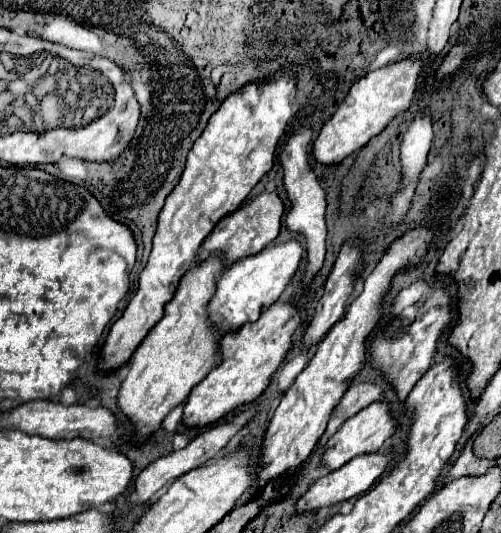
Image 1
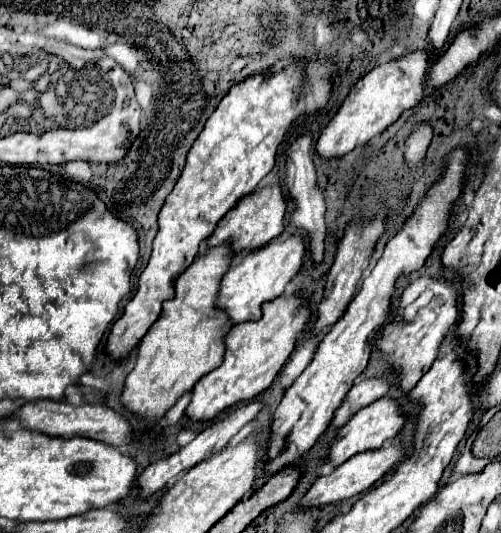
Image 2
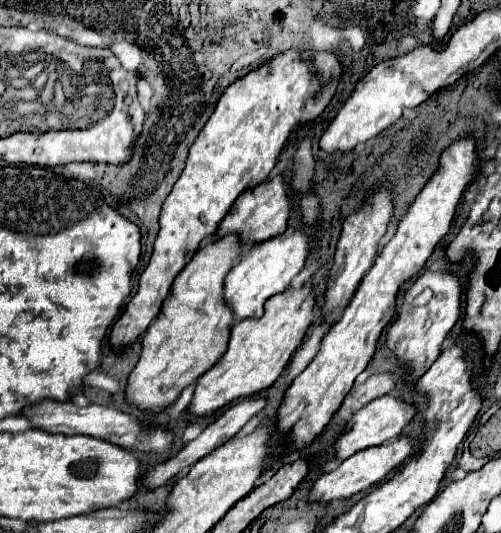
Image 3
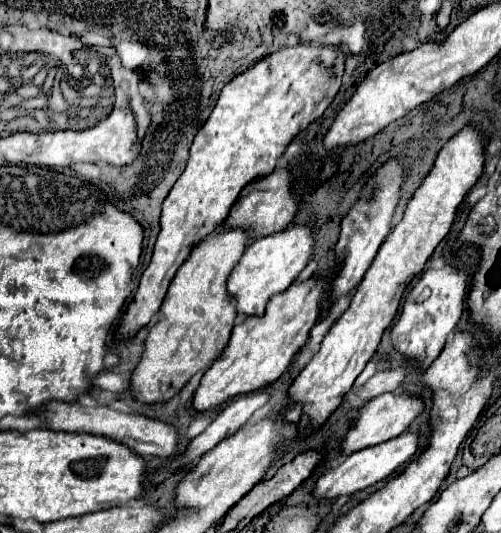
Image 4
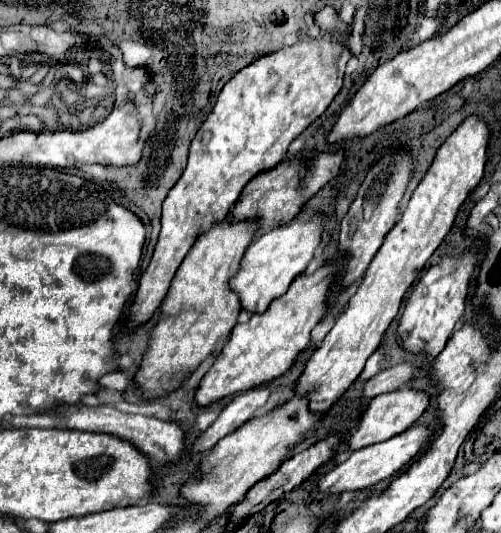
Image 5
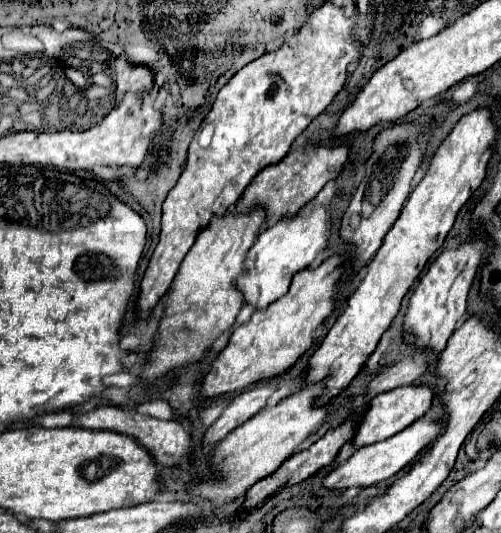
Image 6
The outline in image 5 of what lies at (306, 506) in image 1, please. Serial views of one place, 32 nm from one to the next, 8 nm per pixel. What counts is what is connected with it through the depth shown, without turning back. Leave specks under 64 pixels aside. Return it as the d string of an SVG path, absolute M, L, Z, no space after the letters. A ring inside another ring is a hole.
M416 424L396 436L392 436L390 440L366 446L362 450L354 450L352 456L338 464L336 468L332 468L322 480L320 480L320 490L324 492L346 492L346 490L362 490L368 486L374 486L380 480L390 478L392 474L396 474L402 466L406 466L416 454L418 450L434 436L434 430L426 424Z

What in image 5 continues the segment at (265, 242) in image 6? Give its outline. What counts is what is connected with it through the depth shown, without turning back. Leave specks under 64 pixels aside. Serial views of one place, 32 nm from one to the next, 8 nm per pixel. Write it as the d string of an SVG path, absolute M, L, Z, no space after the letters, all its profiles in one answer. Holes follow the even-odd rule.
M314 212L308 220L294 218L288 224L280 224L260 234L246 250L246 256L242 258L242 268L230 282L232 290L240 294L242 308L250 312L264 312L272 300L282 296L288 290L294 276L306 270L306 266L314 258L316 248L322 246L322 232L324 232L324 214Z

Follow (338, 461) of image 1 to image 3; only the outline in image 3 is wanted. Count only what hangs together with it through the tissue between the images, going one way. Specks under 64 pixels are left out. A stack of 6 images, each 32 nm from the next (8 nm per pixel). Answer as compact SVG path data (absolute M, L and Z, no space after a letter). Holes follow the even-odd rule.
M390 394L372 400L370 404L360 408L354 414L354 418L348 422L348 428L346 428L344 436L336 442L336 456L346 460L348 456L352 456L358 450L364 450L364 448L370 448L370 446L378 446L378 444L382 444L382 442L386 442L390 438L400 436L404 426L408 426L412 422L414 414L416 414L416 406L414 404L410 404L410 402L402 400L402 398L394 398Z

